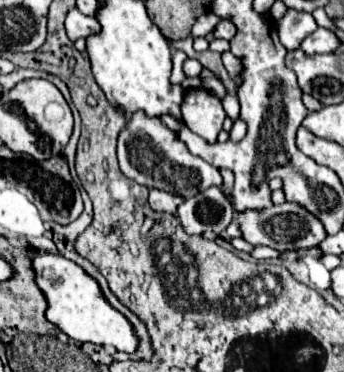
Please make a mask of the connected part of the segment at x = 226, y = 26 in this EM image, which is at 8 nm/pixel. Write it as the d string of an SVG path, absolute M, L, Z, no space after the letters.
M222 20L222 22L216 26L214 34L216 34L216 38L224 38L224 40L230 40L230 38L234 38L236 30L234 30L234 24L232 24L230 20Z

